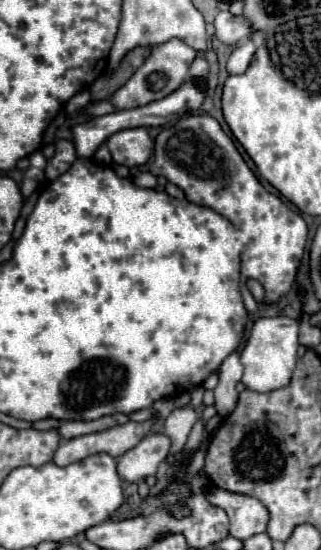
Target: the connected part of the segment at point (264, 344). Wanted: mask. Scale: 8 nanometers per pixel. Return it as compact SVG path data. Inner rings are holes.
M289 317L257 319L241 351L241 363L245 367L241 383L247 389L253 389L257 393L267 393L289 385L289 377L293 375L293 369L297 363L297 349L299 349L297 333L299 333L299 321L295 319L289 319Z

